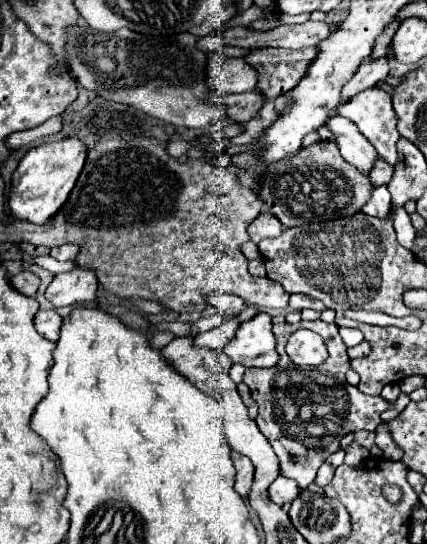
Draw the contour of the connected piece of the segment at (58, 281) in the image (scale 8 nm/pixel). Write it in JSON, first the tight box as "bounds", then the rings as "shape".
{"bounds":[46,265,98,307],"shape":[[[76,265],[68,273],[58,273],[54,281],[46,289],[46,299],[56,307],[70,307],[78,303],[94,303],[96,301],[98,279],[90,269],[80,269]]]}

